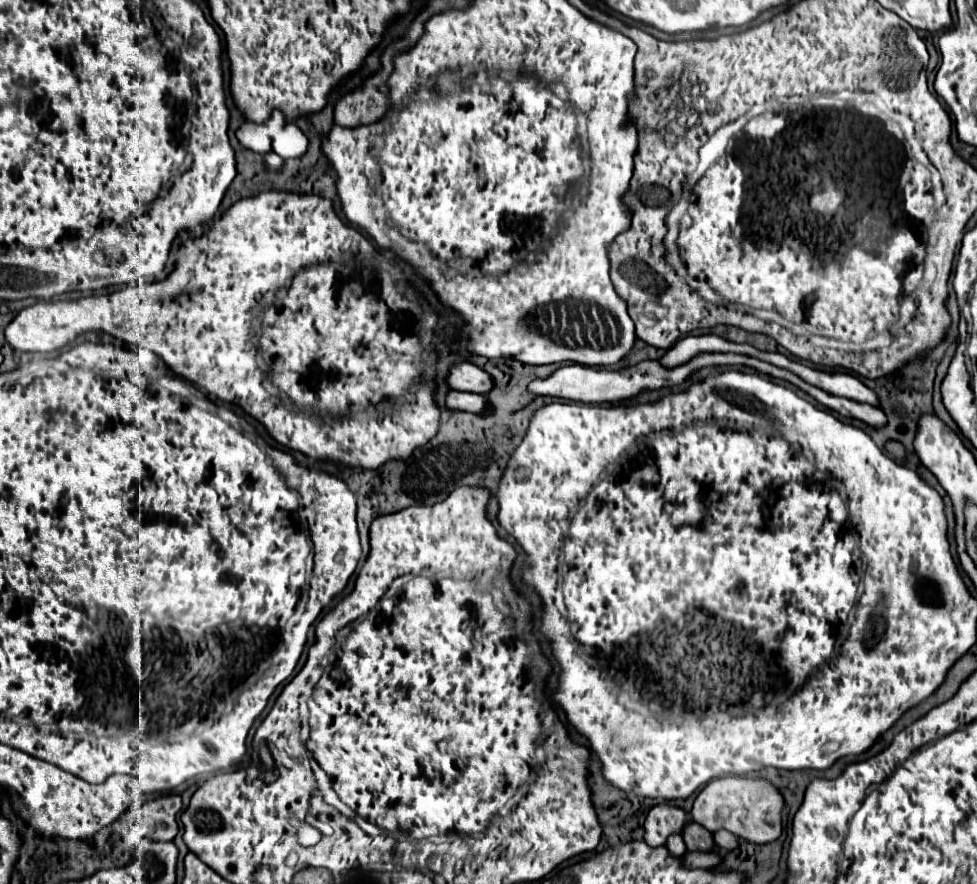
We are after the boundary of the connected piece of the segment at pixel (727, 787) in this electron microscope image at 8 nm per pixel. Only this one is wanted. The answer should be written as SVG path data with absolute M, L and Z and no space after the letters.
M726 777L726 779L710 781L700 791L690 815L696 823L706 827L710 833L716 833L718 829L727 829L744 841L764 845L780 837L782 809L784 809L784 797L768 779Z

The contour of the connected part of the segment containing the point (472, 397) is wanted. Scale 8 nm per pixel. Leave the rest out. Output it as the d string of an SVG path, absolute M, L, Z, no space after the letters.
M450 391L446 397L446 405L450 409L468 411L468 413L484 413L486 411L486 397L476 393L464 393L464 391Z

